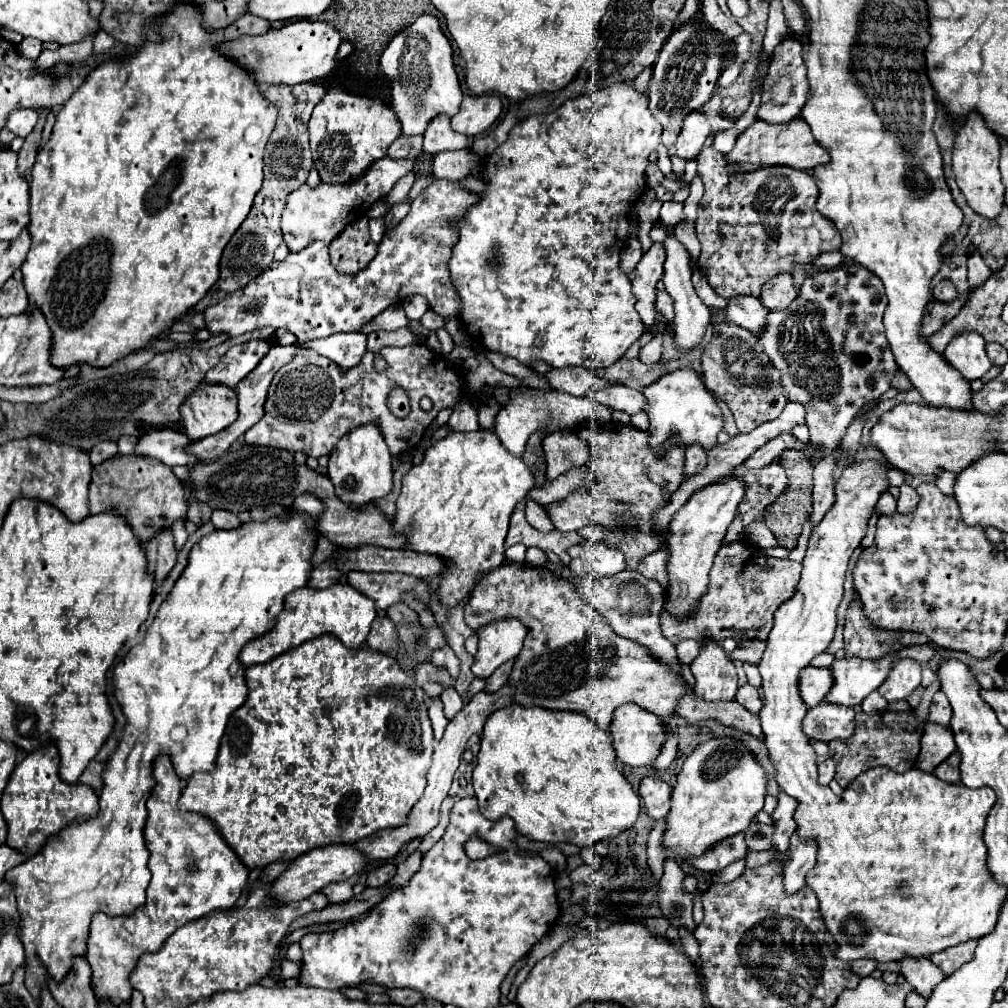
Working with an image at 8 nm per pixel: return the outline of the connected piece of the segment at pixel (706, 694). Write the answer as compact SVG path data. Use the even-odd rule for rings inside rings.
M705 643L701 653L691 663L695 677L693 693L703 701L733 701L739 689L733 661L725 655L719 643Z

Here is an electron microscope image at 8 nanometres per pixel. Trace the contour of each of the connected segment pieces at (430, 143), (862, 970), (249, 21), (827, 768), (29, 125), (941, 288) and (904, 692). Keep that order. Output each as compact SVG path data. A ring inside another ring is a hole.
M435 117L433 121L429 121L423 137L425 137L423 151L431 153L431 155L449 151L449 149L467 149L469 147L469 139L451 129L449 117Z
M853 961L853 963L849 963L849 967L851 967L857 975L861 975L861 977L871 975L871 971L875 971L877 965L879 965L879 963L875 963L875 961Z
M245 13L223 31L223 37L225 39L237 39L243 35L261 35L261 33L267 33L269 29L271 29L271 23L267 23L265 19L261 19L253 13Z
M829 757L823 763L819 763L819 783L829 785L829 781L835 777L835 761Z
M17 109L9 113L7 117L7 129L15 133L17 137L27 137L37 123L37 111L35 109Z
M943 279L933 287L933 297L937 301L951 301L953 297L957 297L957 289L949 279Z
M899 659L887 677L887 681L877 689L889 703L907 699L915 687L921 683L921 665L913 659Z

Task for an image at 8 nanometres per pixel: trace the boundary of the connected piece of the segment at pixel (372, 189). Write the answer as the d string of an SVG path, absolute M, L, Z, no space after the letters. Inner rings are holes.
M383 157L367 167L367 171L349 181L349 183L325 183L321 181L317 187L309 187L307 183L289 193L287 205L281 215L281 231L283 241L289 245L289 251L299 251L307 247L311 241L321 239L325 243L331 243L349 223L363 217L363 213L377 201L381 201L393 185L413 169L413 161L409 159L389 159Z

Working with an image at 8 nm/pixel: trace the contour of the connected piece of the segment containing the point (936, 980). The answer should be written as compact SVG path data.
M903 957L899 961L899 971L923 997L929 997L929 993L933 993L933 989L945 979L945 973L925 957Z

